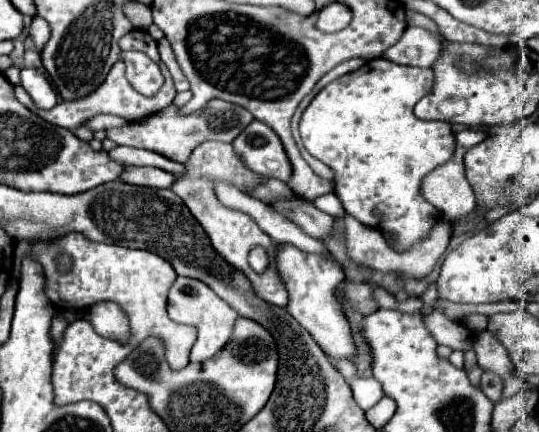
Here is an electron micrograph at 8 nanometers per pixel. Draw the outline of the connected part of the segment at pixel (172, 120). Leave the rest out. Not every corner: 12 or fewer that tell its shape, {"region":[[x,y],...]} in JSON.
{"region":[[212,99],[192,115],[168,105],[108,129],[118,145],[184,163],[204,141],[232,143],[254,117]]}

